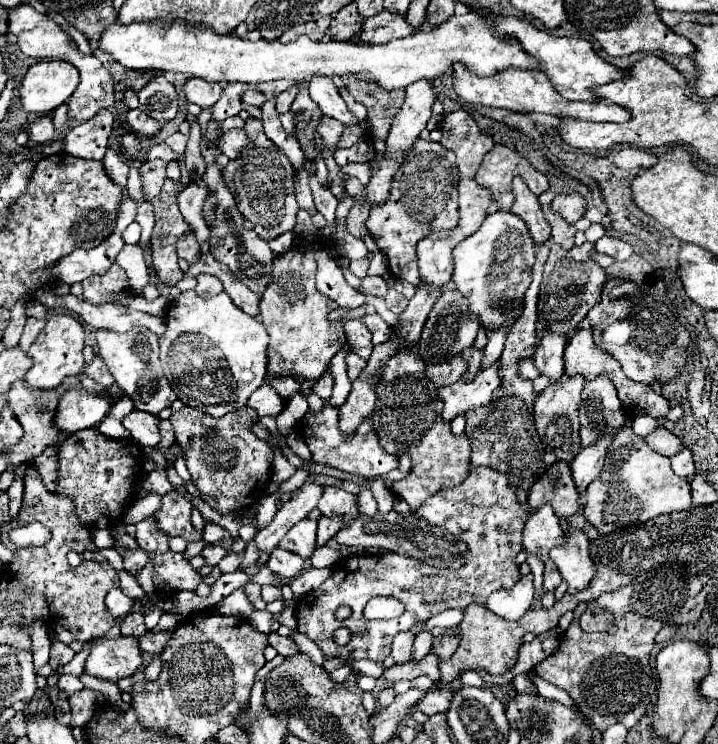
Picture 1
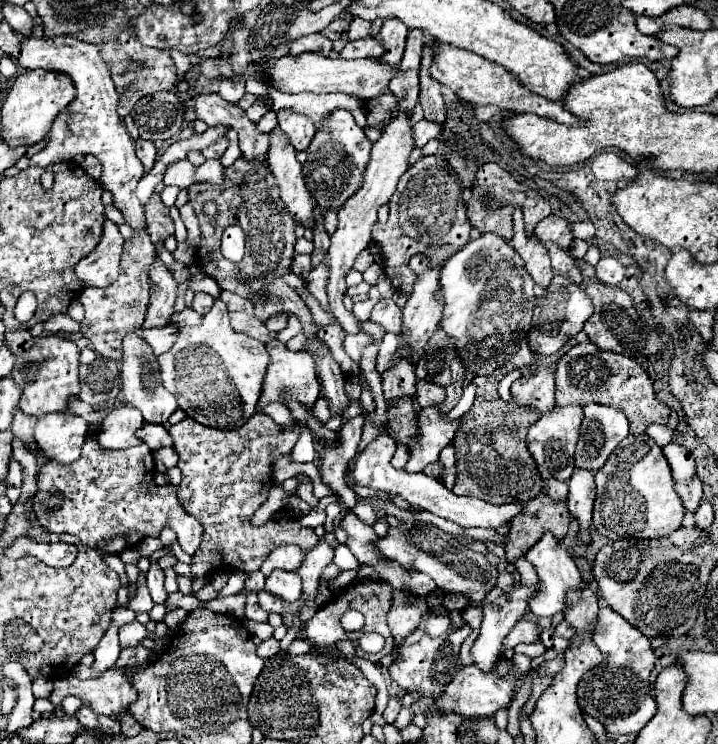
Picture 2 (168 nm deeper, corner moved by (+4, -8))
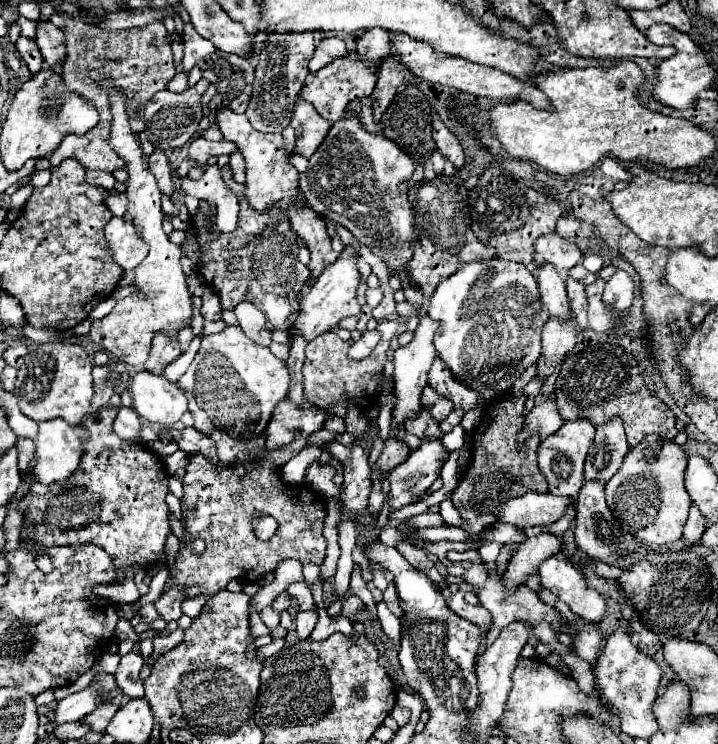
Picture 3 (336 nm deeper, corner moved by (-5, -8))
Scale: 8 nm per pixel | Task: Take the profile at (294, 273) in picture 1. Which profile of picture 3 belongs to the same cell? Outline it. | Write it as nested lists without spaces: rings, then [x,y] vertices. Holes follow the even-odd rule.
[[[285,398],[277,406],[265,430],[265,438],[267,438],[265,448],[277,450],[293,442],[297,436],[311,436],[313,432],[323,428],[323,422],[325,422],[325,414],[315,406],[309,406],[309,404],[297,406],[289,398]]]

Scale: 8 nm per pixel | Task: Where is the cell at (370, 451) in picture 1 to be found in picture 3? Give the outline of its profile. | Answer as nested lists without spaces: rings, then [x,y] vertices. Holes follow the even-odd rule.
[[[527,492],[519,498],[511,498],[509,502],[493,506],[489,510],[497,516],[497,522],[507,522],[507,524],[513,524],[513,526],[519,526],[519,528],[527,528],[527,526],[535,526],[535,524],[557,522],[573,502],[575,502],[575,498],[559,498],[559,496],[553,496],[551,492],[545,492],[545,494]]]

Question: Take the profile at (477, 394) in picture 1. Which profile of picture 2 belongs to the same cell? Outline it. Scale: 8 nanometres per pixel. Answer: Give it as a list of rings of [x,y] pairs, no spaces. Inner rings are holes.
[[[440,406],[420,410],[418,418],[422,420],[422,440],[410,446],[410,460],[406,464],[410,472],[422,472],[430,462],[436,462],[440,450],[452,442],[460,426],[460,420],[450,420],[448,414],[442,414]]]

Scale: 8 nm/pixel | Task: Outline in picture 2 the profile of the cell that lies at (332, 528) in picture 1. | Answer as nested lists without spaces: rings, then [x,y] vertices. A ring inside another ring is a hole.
[[[320,538],[318,544],[306,554],[302,566],[296,570],[302,576],[302,582],[304,582],[302,602],[308,602],[316,596],[316,590],[318,590],[318,584],[320,584],[320,574],[332,562],[332,556],[334,556],[334,550],[324,538]]]

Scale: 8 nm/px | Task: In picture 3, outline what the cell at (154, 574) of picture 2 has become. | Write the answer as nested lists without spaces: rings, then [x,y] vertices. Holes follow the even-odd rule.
[[[173,586],[155,602],[155,608],[157,608],[157,612],[161,614],[161,618],[165,622],[173,622],[173,620],[179,620],[183,616],[183,612],[181,612],[183,598],[185,598],[183,588],[181,586]]]

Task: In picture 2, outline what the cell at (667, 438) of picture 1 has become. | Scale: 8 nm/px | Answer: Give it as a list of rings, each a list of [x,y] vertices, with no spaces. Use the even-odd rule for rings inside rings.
[[[666,444],[662,446],[662,452],[672,468],[672,476],[674,480],[692,480],[696,476],[696,466],[694,466],[694,460],[692,456],[680,446],[680,444]]]

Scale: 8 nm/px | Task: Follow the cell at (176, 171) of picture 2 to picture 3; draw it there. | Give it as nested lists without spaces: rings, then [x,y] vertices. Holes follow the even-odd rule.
[[[209,166],[199,180],[183,178],[181,180],[181,190],[185,194],[191,194],[195,198],[207,200],[215,208],[215,228],[219,232],[233,232],[237,226],[237,214],[239,214],[239,204],[237,196],[227,188],[227,184],[221,178],[221,168]]]

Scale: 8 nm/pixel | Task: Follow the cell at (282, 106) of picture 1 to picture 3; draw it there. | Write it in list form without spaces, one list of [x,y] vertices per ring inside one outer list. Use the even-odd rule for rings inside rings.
[[[299,98],[295,104],[295,114],[291,118],[291,126],[293,126],[295,138],[297,138],[293,154],[301,154],[305,158],[311,158],[313,152],[325,140],[325,136],[333,124],[327,122],[325,118],[319,118],[317,110],[309,102],[303,102]]]

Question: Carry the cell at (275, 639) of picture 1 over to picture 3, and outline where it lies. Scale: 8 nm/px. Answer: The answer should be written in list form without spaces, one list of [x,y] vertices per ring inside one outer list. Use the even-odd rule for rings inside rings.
[[[279,638],[279,640],[273,640],[271,644],[265,644],[265,646],[261,646],[261,648],[257,650],[257,658],[259,658],[259,660],[263,660],[263,658],[269,658],[269,656],[277,654],[277,652],[279,652],[283,646],[285,646],[285,640],[283,640],[283,638]]]

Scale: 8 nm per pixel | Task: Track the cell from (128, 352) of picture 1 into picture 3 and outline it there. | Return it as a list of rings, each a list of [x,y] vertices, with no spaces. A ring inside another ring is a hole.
[[[139,372],[131,380],[135,412],[153,424],[175,424],[187,410],[187,398],[165,376]]]

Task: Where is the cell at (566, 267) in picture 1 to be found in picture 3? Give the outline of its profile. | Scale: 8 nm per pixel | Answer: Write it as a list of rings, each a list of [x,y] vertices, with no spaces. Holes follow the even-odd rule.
[[[549,318],[543,326],[543,336],[541,336],[541,356],[535,362],[537,366],[537,378],[547,380],[555,366],[561,364],[571,352],[571,348],[577,342],[577,328],[573,324],[573,318],[567,322],[555,322],[555,318]]]

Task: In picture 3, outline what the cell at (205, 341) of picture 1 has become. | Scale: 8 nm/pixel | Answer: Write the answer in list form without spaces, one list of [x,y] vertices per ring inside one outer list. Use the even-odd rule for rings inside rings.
[[[227,326],[219,334],[203,336],[201,348],[199,348],[193,364],[189,366],[189,370],[181,376],[181,380],[177,384],[179,384],[179,388],[195,394],[199,406],[209,414],[209,418],[213,420],[213,424],[219,430],[227,432],[233,440],[251,440],[265,432],[275,406],[281,400],[285,400],[287,390],[289,390],[289,372],[287,372],[285,362],[275,358],[269,352],[269,348],[263,348],[263,346],[251,342],[239,326]]]

